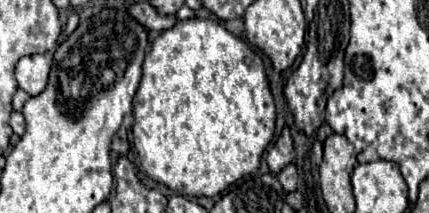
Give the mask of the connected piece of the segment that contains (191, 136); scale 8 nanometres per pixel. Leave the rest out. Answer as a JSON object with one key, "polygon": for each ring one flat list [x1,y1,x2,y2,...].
{"polygon":[[209,18,177,20,177,24,173,28,161,32,153,40,151,50,145,54,143,78,141,78,139,90,137,90,135,98,133,98,133,116,135,116,133,144,135,144,137,152,139,152,141,166,145,168,149,178,169,186,171,190,175,190,175,192,179,192,183,196,217,196,225,188,229,188,233,182,237,182,239,178,243,178,247,174,255,174,259,170,263,150,267,148,267,144,271,142,273,132,275,132,275,104,273,104,273,96,271,96,271,90,269,90,269,82,267,82,267,76,265,76,265,68,263,68,261,58,241,38,233,36,219,22,209,20]]}

